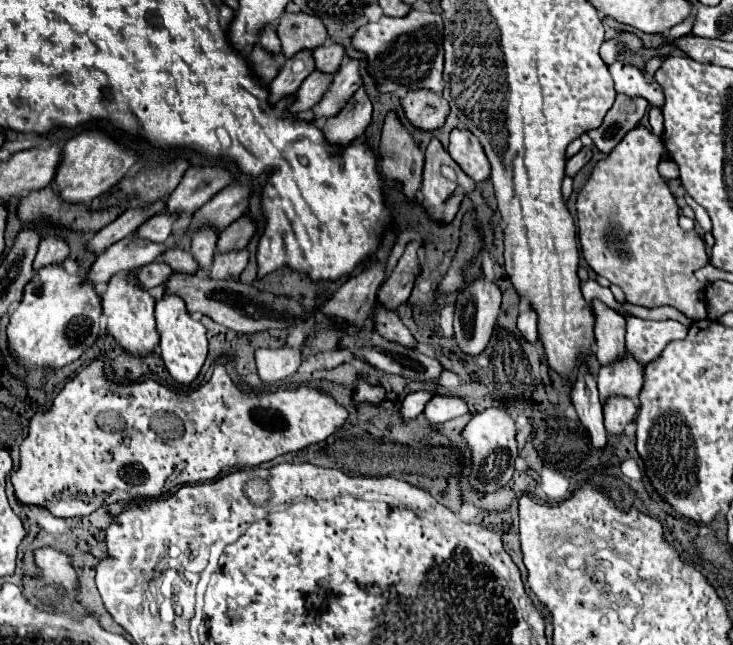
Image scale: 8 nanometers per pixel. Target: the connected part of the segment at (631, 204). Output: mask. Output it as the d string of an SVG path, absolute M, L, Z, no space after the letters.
M638 124L608 154L608 158L604 158L604 162L596 164L590 180L580 190L576 202L582 254L596 274L608 278L612 284L624 290L626 302L646 308L674 306L680 312L684 312L692 322L698 322L706 318L706 304L704 304L704 286L694 278L694 270L706 266L708 256L704 250L702 236L696 230L684 232L678 226L678 204L672 192L668 190L668 184L656 170L662 152L664 144L660 136L646 130L646 126Z

